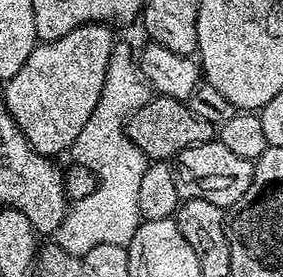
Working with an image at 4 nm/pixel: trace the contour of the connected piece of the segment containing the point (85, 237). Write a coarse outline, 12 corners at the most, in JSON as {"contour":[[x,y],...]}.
{"contour":[[118,43],[103,94],[71,149],[93,193],[72,201],[55,242],[83,258],[127,246],[143,222],[150,161],[125,133],[150,98]]}

